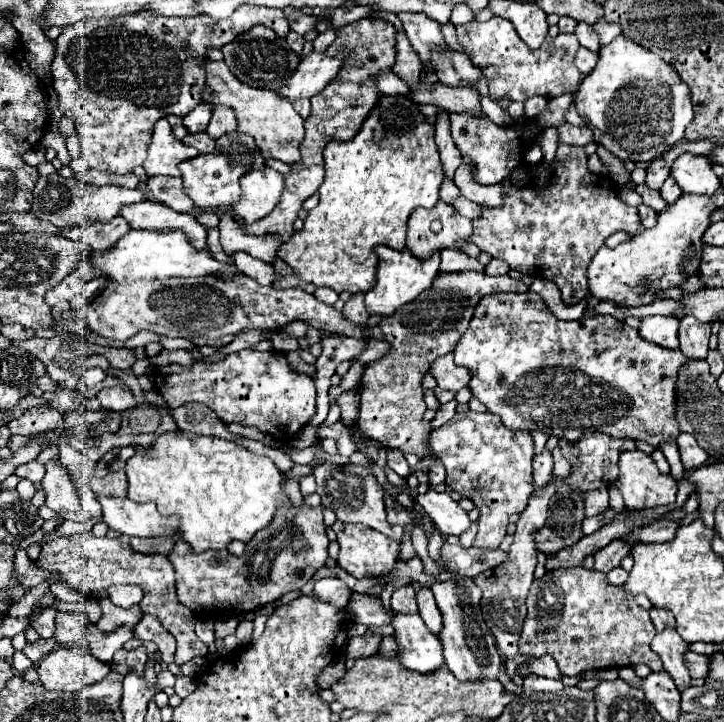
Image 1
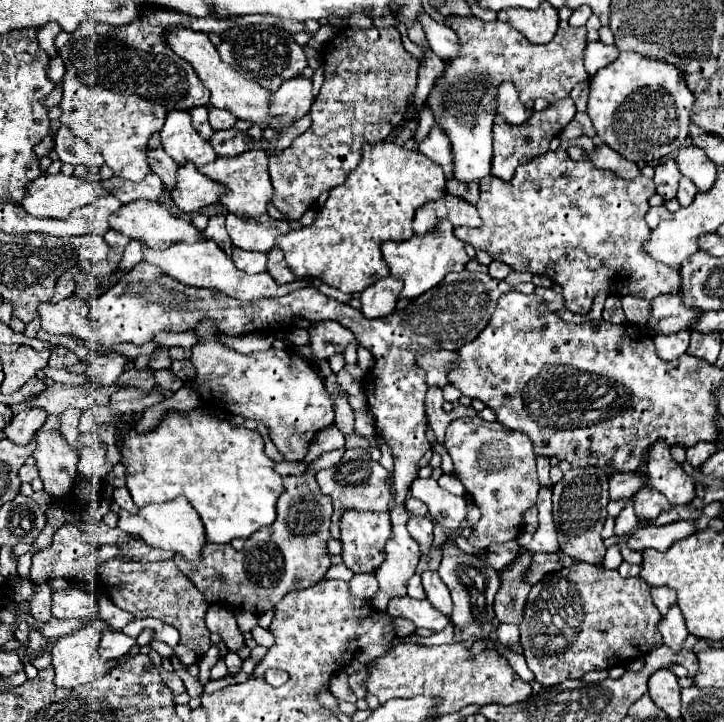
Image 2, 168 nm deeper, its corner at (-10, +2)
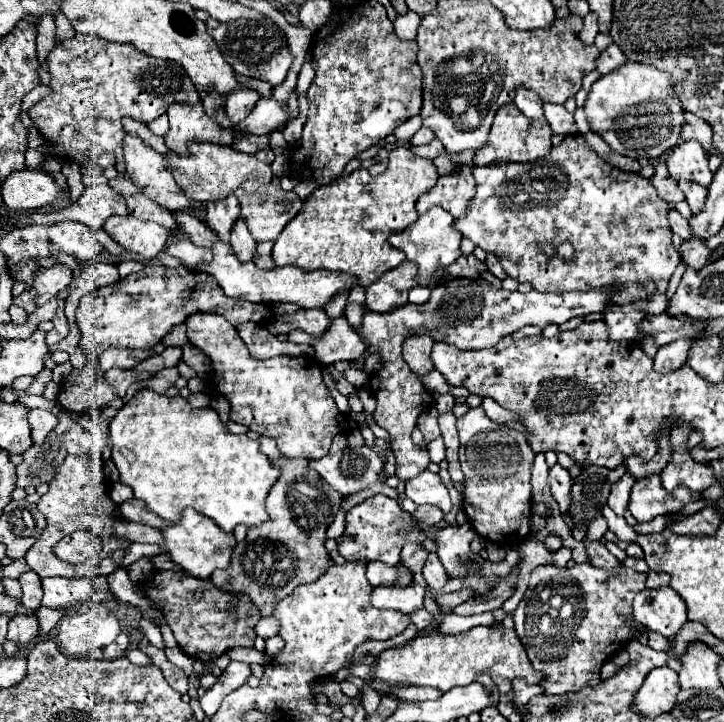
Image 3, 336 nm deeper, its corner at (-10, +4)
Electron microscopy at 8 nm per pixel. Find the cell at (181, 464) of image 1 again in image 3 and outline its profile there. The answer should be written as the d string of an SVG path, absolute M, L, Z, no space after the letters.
M141 389L113 417L111 447L121 481L133 489L137 499L143 499L147 507L165 521L173 521L173 513L181 513L185 507L193 507L211 517L223 531L233 531L239 523L247 527L261 525L269 519L265 497L271 485L279 479L279 469L259 451L259 441L253 441L247 435L233 435L211 407L195 409L179 395L167 397L151 389Z

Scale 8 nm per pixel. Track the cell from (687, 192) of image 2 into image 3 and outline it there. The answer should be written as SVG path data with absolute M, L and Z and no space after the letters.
M679 181L679 189L685 193L685 199L687 199L691 211L699 213L703 209L703 205L705 205L705 199L707 199L707 187L687 183L687 181Z

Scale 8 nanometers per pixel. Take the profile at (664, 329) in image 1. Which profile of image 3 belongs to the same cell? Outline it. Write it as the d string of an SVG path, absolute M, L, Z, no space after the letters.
M679 339L671 345L665 345L657 351L655 357L655 371L657 373L673 373L675 369L683 367L687 363L687 353L691 349L691 339Z

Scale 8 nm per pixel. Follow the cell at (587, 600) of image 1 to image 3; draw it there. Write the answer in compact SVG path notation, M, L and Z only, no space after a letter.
M541 565L531 573L529 589L523 595L519 607L515 609L515 631L533 663L535 669L545 673L545 681L541 683L545 695L563 695L577 693L583 687L593 687L601 683L601 665L605 659L611 659L627 645L629 629L623 625L623 617L631 615L631 603L635 593L645 589L647 575L637 573L633 569L621 569L619 577L609 577L607 571L591 567L591 565L575 565L575 567L555 567Z

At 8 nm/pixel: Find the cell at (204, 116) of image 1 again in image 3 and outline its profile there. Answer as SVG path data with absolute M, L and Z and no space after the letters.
M243 85L243 89L235 89L235 93L231 93L231 97L227 97L227 109L225 113L235 121L243 121L243 117L247 117L251 113L251 109L257 105L259 101L259 93L255 89L249 89L247 85Z

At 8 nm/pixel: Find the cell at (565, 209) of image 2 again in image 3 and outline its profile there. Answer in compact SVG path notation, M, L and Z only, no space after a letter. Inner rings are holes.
M567 135L559 145L551 147L551 153L547 153L547 157L539 159L539 161L529 161L529 163L509 163L509 161L501 161L499 165L487 165L487 167L473 167L473 177L475 177L475 183L477 183L477 191L475 191L475 197L473 197L473 203L471 203L471 209L467 209L467 213L459 219L455 219L453 227L457 231L461 231L463 237L471 239L477 247L481 247L483 251L487 253L495 253L505 269L505 273L513 279L517 279L519 283L529 283L535 291L549 291L549 293L563 293L563 291L589 291L589 289L597 289L597 287L605 287L605 285L613 285L613 287L625 287L625 291L617 293L613 297L613 303L615 305L627 305L631 301L637 301L639 297L645 299L645 291L643 291L643 285L653 279L657 289L665 291L667 289L667 283L675 271L675 267L681 263L681 257L679 253L675 251L673 247L673 241L671 241L671 229L667 225L667 211L669 211L669 203L663 201L657 193L655 193L655 187L651 185L649 179L641 177L639 173L625 173L613 165L609 165L607 161L603 161L589 145L587 141L581 137L581 135ZM569 241L573 247L575 247L575 261L573 263L565 263L563 259L555 257L555 259L547 259L541 251L541 247L545 243L551 243L555 247L559 247L561 243Z

